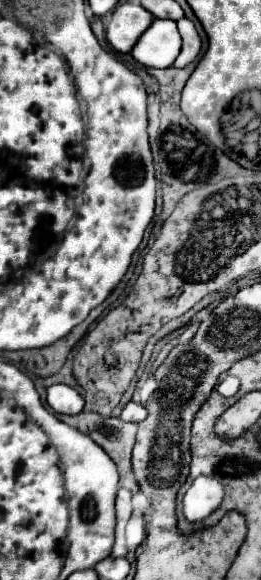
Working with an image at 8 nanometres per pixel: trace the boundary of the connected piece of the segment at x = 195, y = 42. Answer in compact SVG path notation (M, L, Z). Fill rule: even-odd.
M189 18L177 20L177 26L179 26L179 34L183 38L183 48L181 48L181 54L175 60L175 66L183 68L197 58L197 54L201 50L201 38L199 38L199 34L197 34L197 30L195 30L195 26Z

